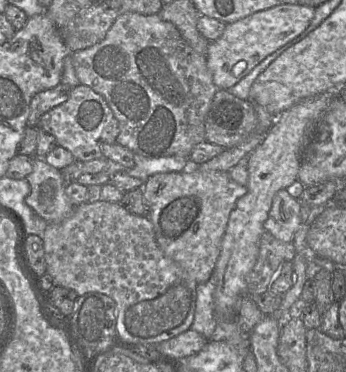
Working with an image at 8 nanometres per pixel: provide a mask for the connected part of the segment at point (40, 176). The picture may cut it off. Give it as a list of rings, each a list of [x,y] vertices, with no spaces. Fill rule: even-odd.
[[[33,157],[33,171],[25,179],[30,185],[25,203],[47,223],[59,223],[74,212],[77,206],[65,193],[61,171],[43,158]]]

